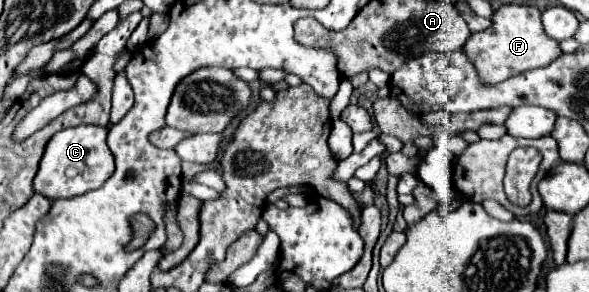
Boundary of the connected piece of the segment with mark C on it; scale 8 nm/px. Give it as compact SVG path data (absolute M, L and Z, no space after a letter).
M76 125L56 133L44 151L40 169L34 179L34 193L48 197L50 201L62 197L76 197L98 189L114 173L114 157L106 145L108 129L96 125Z

